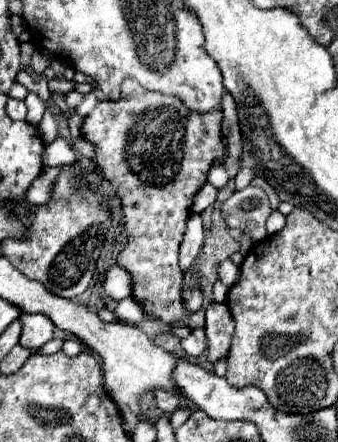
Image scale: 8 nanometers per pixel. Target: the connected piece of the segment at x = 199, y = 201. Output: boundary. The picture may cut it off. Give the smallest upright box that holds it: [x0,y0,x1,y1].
[191,182,218,213]

